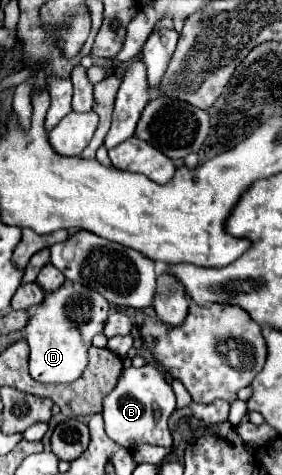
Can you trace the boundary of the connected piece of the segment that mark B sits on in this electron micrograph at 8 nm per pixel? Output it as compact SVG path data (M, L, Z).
M143 365L141 369L123 369L117 387L103 401L103 419L107 435L123 445L137 447L141 443L173 449L173 439L167 431L167 419L175 409L175 393L155 365Z

